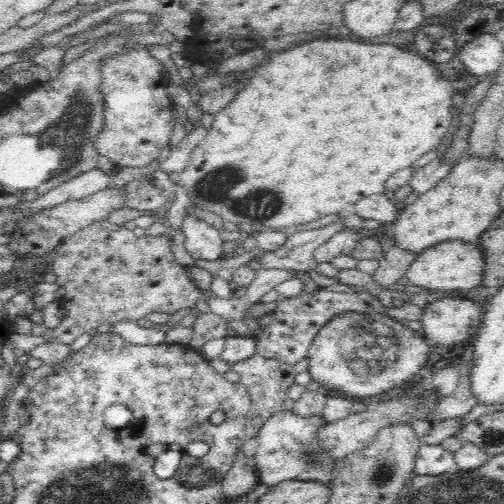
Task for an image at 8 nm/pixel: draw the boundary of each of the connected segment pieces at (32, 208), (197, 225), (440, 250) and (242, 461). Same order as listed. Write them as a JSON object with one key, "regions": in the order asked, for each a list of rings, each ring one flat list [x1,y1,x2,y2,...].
{"regions":[[[96,168,65,181,60,187,50,190,42,197,32,200,32,202,18,203,14,208,18,209,18,211,34,213,69,201,81,200,105,190,108,187,109,179,110,174]],[[190,214,185,216,182,230,186,236,186,251,195,260,216,261,225,257,222,249,224,242,214,226]],[[446,240,417,254,405,276,409,280,409,286,421,286,426,290,472,290,481,286,484,269,484,253,477,242]],[[240,450,233,468,224,477,221,488,226,499,235,499,247,495,259,483,256,468,250,467,249,458]]]}

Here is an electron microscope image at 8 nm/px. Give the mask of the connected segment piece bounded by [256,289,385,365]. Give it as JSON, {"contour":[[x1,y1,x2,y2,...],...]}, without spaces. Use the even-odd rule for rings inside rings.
{"contour":[[319,290,297,297,286,297,278,300,278,307,266,320,266,328,262,336,257,339,257,353,266,358,279,360,286,364,296,364,308,356,309,348,320,330,336,316,346,312,374,312,384,314,385,307,373,292,339,292]]}

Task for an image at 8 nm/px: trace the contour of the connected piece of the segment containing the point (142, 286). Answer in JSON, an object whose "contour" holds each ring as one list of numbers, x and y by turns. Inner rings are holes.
{"contour":[[107,219,94,222,66,238,52,255,51,262,50,270,56,275,55,282,63,286,67,293,59,300,65,312,62,322,54,329,46,329,43,335,48,343,70,345,78,336,98,329,103,324,114,325,124,320,138,321,152,313,174,315,180,310,192,309,191,319,201,296,200,288,187,275,187,267,180,266,173,257,171,241,168,238,162,236,138,238,133,230,113,224]]}

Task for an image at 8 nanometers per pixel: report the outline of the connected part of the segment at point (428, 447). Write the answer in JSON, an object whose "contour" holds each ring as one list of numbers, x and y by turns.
{"contour":[[423,443,419,448,414,473,416,475,436,476,450,472,452,468,456,472,456,465,453,454,447,452,441,445]]}

